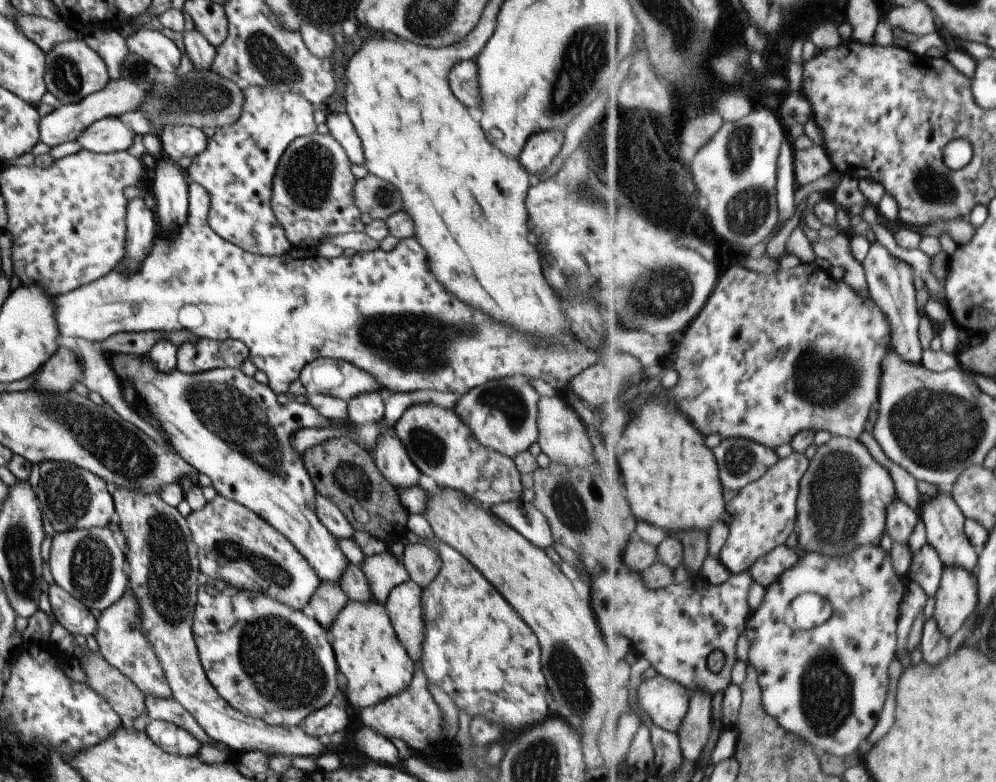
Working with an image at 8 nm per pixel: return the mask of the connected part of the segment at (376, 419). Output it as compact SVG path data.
M377 391L362 392L346 402L346 416L355 425L379 423L384 413L384 397Z

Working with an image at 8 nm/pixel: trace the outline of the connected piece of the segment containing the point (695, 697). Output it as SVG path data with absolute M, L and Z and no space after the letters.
M697 690L691 695L689 713L677 733L684 759L696 764L705 744L709 742L709 734L713 728L711 715L714 696L703 690Z

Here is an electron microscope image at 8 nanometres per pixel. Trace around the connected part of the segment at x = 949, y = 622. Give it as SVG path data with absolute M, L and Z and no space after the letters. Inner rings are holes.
M948 566L945 567L939 590L936 594L936 611L933 617L936 618L939 628L948 636L953 636L955 632L961 630L961 626L965 624L965 620L976 614L978 610L979 585L976 578L976 572L971 572L965 567Z

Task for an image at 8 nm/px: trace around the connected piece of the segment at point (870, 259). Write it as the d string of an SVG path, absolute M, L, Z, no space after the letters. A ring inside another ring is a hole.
M873 242L868 254L861 262L864 266L868 292L871 298L887 317L891 329L891 346L909 362L922 365L923 353L920 339L920 320L922 312L917 308L917 292L915 291L915 269L905 260L897 258L888 248L881 243Z

